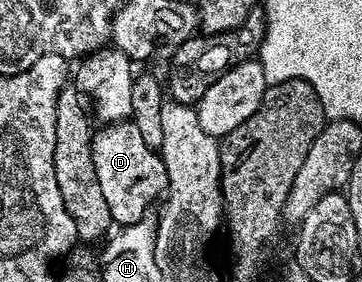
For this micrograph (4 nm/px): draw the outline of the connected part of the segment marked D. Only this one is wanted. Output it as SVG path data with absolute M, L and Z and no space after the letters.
M131 119L113 121L99 128L91 138L93 167L97 167L97 180L105 194L105 203L109 203L112 222L116 226L137 223L137 219L148 216L147 208L167 192L166 165L160 154L145 143Z

